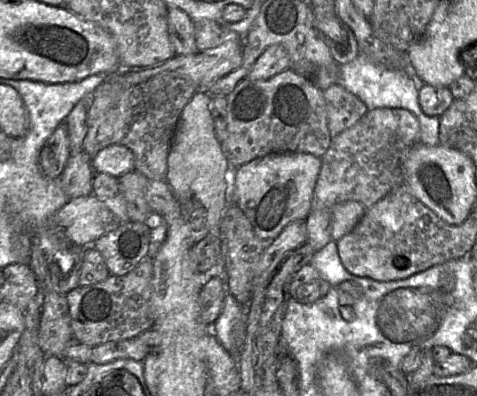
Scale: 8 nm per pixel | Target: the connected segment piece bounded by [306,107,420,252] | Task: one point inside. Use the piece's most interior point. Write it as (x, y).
(364, 163)

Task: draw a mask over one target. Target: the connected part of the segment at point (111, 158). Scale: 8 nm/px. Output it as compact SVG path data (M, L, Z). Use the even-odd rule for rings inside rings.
M113 144L93 156L90 164L95 173L106 173L118 178L134 171L134 155L126 146Z

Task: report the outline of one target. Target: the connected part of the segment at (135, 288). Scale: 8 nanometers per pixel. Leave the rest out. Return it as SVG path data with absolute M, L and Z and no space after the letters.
M144 258L125 275L110 275L106 280L77 288L65 294L69 306L72 338L91 347L110 341L137 337L155 322L153 260Z

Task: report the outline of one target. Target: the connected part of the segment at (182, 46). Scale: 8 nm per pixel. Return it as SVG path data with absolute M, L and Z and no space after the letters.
M167 7L167 25L169 39L177 55L190 55L198 52L194 22L186 13Z

